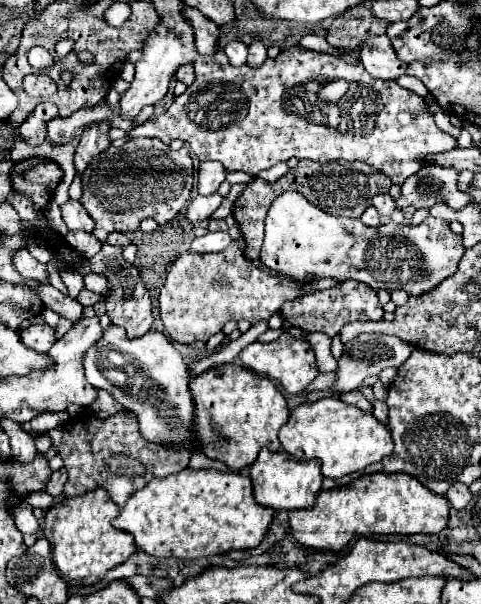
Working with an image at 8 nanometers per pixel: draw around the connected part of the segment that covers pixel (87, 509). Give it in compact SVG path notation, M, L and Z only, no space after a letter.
M103 488L91 490L77 498L65 498L55 502L43 520L43 536L51 544L53 562L59 574L69 584L89 586L105 578L105 574L123 564L133 552L135 542L133 536L111 526L111 520L119 514L119 506L109 498Z

